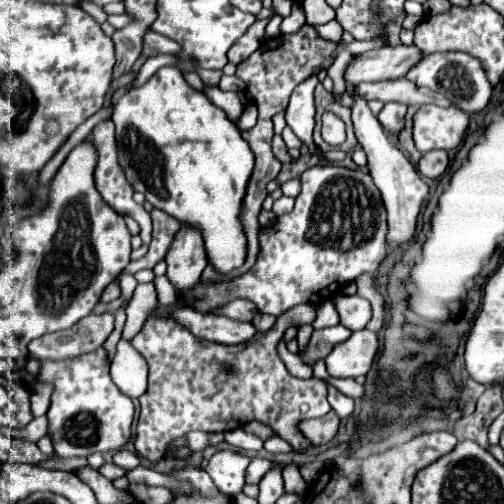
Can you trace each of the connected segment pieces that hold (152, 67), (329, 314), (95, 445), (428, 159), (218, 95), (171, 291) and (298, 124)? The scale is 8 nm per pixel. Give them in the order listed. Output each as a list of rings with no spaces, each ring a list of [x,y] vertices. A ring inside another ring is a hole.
[[[160,54],[148,58],[139,70],[132,88],[138,88],[138,86],[145,84],[161,67],[177,66],[178,61],[179,59],[175,54]]]
[[[324,302],[322,308],[316,312],[316,320],[314,320],[314,330],[322,330],[328,326],[336,326],[340,322],[340,316],[336,312],[336,306],[332,302]]]
[[[104,348],[70,360],[70,364],[50,364],[42,362],[40,382],[52,382],[52,404],[48,410],[50,436],[60,458],[88,456],[92,452],[120,450],[130,442],[134,404],[132,400],[112,382],[108,374],[108,360]]]
[[[430,150],[418,162],[418,172],[426,178],[438,178],[448,168],[448,152],[446,150]]]
[[[204,84],[204,94],[218,106],[222,108],[230,120],[236,120],[240,114],[242,114],[242,102],[240,102],[240,96],[238,92],[224,92],[220,90],[218,86],[210,86],[210,84]]]
[[[168,276],[154,278],[154,284],[156,284],[156,290],[158,290],[158,302],[162,306],[170,306],[178,300],[178,292],[176,292],[174,284],[170,284]]]
[[[310,76],[290,96],[290,104],[286,108],[286,124],[292,132],[304,142],[312,144],[314,130],[314,88],[318,84],[316,76]]]

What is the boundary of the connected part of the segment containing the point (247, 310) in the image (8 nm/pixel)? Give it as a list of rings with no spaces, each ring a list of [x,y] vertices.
[[[234,300],[226,306],[222,306],[220,310],[216,310],[214,314],[224,314],[228,318],[238,318],[238,320],[246,320],[246,322],[252,322],[254,318],[254,312],[256,312],[256,306],[248,300]]]

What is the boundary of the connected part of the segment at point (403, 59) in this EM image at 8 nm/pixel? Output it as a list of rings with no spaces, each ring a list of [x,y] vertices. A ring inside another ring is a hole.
[[[384,46],[378,50],[352,56],[344,70],[346,84],[394,80],[406,76],[406,72],[418,62],[422,52],[414,46]]]

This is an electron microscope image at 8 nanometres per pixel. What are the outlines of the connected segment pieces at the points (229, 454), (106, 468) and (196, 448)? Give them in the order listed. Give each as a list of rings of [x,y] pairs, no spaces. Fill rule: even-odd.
[[[222,450],[208,460],[206,472],[210,474],[220,492],[228,496],[238,496],[244,488],[248,464],[250,464],[248,456],[232,450]]]
[[[104,464],[104,466],[98,468],[98,472],[100,472],[102,476],[106,476],[108,480],[114,480],[114,478],[120,478],[120,476],[126,474],[126,472],[124,472],[120,466],[116,466],[116,464]]]
[[[190,432],[186,436],[186,446],[192,452],[202,452],[208,446],[208,434],[204,434],[204,432]]]

